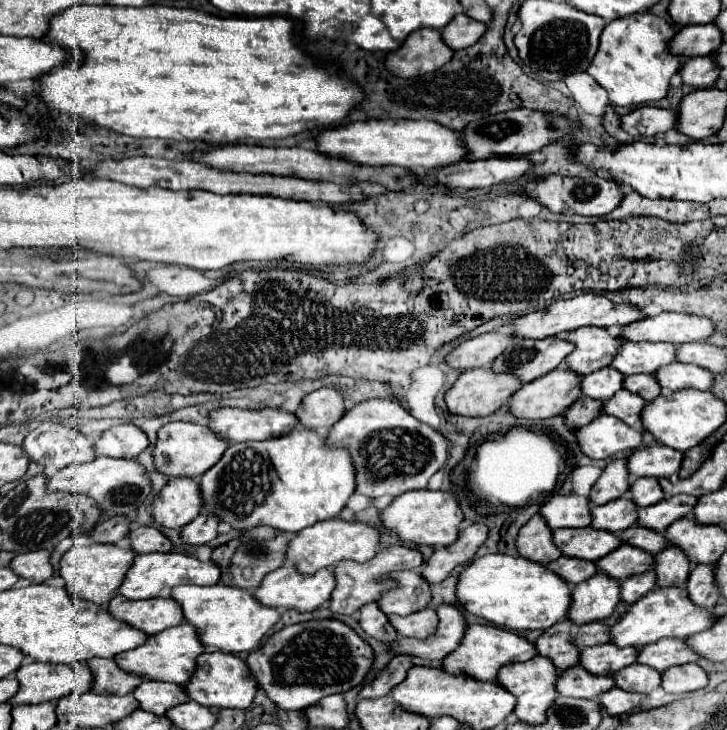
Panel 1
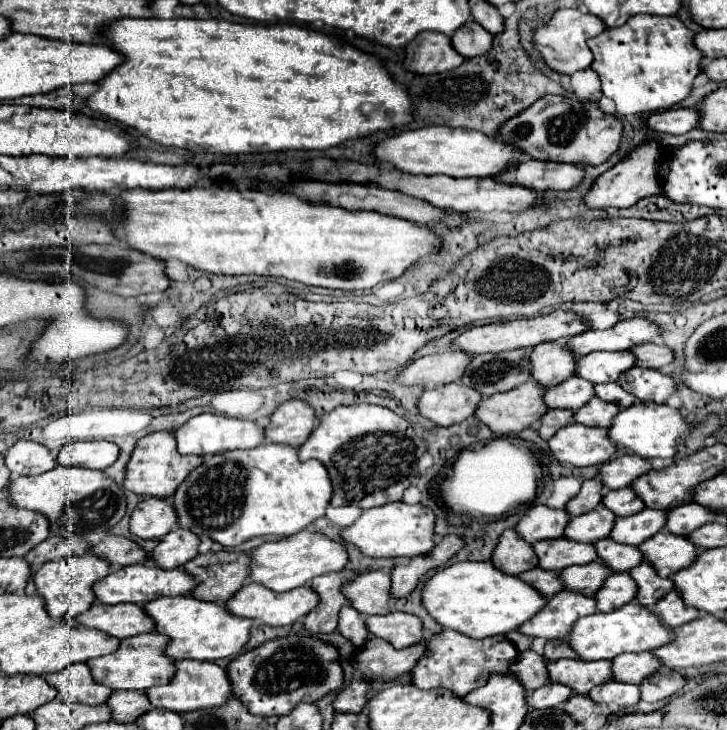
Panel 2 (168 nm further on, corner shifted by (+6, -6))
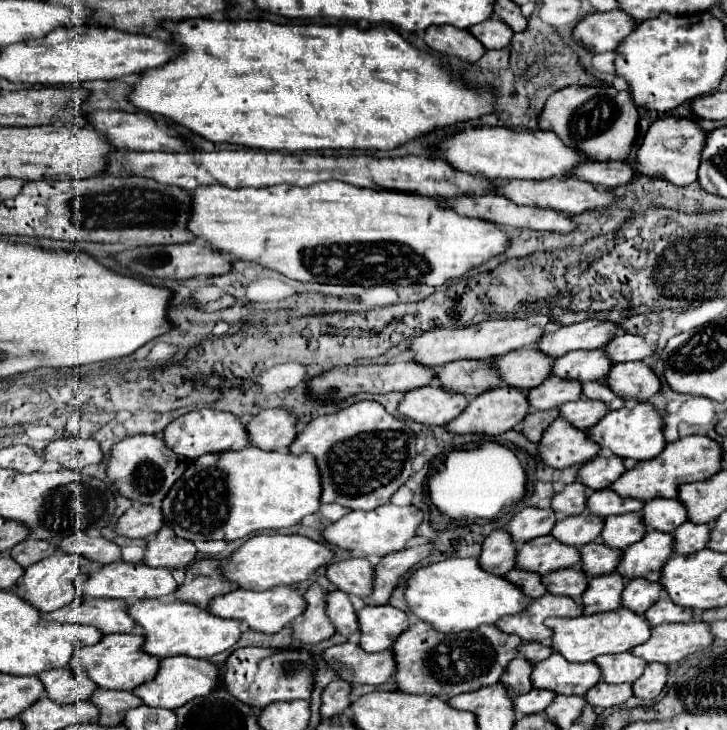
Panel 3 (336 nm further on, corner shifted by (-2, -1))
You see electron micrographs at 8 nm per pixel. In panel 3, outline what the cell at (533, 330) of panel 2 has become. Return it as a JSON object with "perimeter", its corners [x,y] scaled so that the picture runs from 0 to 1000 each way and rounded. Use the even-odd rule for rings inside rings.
{"perimeter":[[[735,430],[726,436],[696,436],[696,438],[669,438],[660,444],[649,444],[641,449],[602,449],[602,452],[591,452],[580,460],[575,460],[567,468],[567,479],[569,479],[569,493],[591,501],[591,504],[602,504],[613,496],[624,496],[624,493],[671,493],[671,490],[682,490],[682,488],[693,488],[704,479],[713,477],[724,477],[724,474],[737,474],[743,468],[743,463],[748,460],[748,449],[751,444],[759,441],[759,433],[751,430]]]}

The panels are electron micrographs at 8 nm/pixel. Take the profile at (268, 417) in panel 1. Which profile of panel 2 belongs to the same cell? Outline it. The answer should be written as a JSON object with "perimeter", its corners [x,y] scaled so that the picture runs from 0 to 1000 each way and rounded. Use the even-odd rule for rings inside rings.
{"perimeter":[[[275,566],[264,574],[259,574],[245,590],[242,590],[242,607],[248,623],[300,623],[319,615],[347,615],[363,607],[363,585],[358,585],[349,577],[333,577],[333,574],[316,574],[297,566]]]}

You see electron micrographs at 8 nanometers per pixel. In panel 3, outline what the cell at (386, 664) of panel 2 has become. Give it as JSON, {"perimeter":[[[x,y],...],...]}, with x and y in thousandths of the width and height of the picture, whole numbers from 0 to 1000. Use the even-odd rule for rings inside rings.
{"perimeter":[[[465,882],[446,893],[446,904],[462,918],[462,923],[490,937],[528,937],[545,923],[545,904],[539,890],[501,893],[495,882]]]}

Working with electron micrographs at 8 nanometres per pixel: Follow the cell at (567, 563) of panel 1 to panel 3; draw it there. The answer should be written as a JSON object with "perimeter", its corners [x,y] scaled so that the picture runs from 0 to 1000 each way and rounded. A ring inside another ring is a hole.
{"perimeter":[[[713,778],[713,781],[704,781],[704,786],[696,786],[693,792],[702,797],[715,797],[715,803],[721,803],[721,811],[729,814],[729,819],[743,819],[754,811],[751,803],[746,800],[743,786],[737,786],[737,784],[726,784],[726,781]]]}

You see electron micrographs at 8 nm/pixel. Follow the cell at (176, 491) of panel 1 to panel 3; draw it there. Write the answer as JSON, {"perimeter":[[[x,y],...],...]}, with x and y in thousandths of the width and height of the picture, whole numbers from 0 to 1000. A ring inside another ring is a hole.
{"perimeter":[[[187,690],[162,712],[160,723],[176,737],[204,737],[217,732],[223,721],[226,707],[220,696],[206,690]]]}

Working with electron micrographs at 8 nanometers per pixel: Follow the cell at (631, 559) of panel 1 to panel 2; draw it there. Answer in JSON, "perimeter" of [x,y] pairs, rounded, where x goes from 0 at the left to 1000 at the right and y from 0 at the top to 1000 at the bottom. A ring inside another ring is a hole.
{"perimeter":[[[814,768],[809,774],[779,777],[779,779],[768,782],[768,790],[776,801],[776,810],[792,810],[792,812],[814,818],[823,810],[823,804],[828,804],[831,793],[839,785],[842,782],[836,782],[836,777],[831,777],[831,771]]]}

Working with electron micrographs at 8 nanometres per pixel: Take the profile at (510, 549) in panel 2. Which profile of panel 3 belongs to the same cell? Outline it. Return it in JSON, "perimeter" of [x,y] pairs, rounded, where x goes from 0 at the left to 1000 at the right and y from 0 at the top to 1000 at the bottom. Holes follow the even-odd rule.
{"perimeter":[[[680,726],[666,740],[660,773],[666,773],[666,781],[682,789],[696,789],[702,781],[710,778],[710,762],[713,762],[713,751],[702,729]]]}

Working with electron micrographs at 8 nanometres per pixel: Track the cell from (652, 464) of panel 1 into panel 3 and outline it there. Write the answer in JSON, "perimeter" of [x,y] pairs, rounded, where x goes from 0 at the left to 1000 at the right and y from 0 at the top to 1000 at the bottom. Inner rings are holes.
{"perimeter":[[[827,615],[823,625],[806,633],[798,647],[795,658],[806,663],[812,671],[828,671],[845,663],[864,641],[858,638],[858,630],[853,625],[842,622],[839,616]]]}

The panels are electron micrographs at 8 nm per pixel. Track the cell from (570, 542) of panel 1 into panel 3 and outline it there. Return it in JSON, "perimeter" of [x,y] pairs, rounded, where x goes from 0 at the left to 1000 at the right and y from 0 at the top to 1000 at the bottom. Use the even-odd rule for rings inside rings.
{"perimeter":[[[743,734],[729,742],[721,742],[713,751],[713,767],[710,767],[710,778],[732,781],[746,789],[795,773],[798,773],[798,753],[792,748],[768,742],[762,734]]]}

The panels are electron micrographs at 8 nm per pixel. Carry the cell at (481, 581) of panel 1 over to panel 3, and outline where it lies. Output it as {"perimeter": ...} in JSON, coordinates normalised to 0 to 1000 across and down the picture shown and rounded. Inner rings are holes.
{"perimeter":[[[616,764],[572,781],[561,795],[558,822],[569,844],[605,866],[635,866],[655,863],[663,855],[682,855],[691,844],[721,838],[729,825],[713,800],[669,784],[657,764]]]}

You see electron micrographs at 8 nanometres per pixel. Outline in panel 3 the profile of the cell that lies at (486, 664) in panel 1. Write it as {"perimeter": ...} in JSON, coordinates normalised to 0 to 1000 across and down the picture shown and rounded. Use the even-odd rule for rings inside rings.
{"perimeter":[[[567,849],[561,866],[550,868],[539,885],[547,910],[542,932],[553,948],[594,951],[608,959],[619,959],[627,951],[682,937],[699,907],[713,899],[715,882],[715,874],[696,868],[682,858],[663,858],[660,863],[649,866],[611,868],[589,852]]]}

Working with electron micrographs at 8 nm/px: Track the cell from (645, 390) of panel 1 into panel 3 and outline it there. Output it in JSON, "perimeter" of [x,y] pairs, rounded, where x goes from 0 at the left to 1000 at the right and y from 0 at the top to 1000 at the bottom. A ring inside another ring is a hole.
{"perimeter":[[[806,523],[806,526],[801,529],[801,540],[803,540],[806,545],[834,551],[836,562],[847,562],[847,559],[856,559],[856,556],[858,556],[858,548],[850,545],[850,542],[839,534],[839,529],[834,529],[834,526],[828,526],[828,523]]]}

